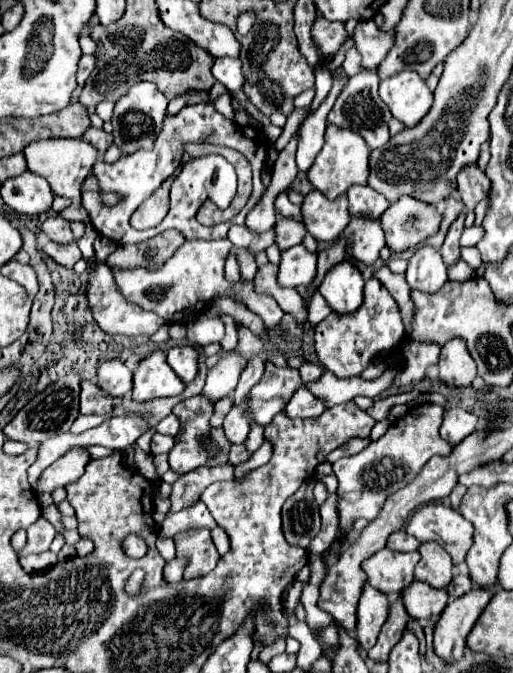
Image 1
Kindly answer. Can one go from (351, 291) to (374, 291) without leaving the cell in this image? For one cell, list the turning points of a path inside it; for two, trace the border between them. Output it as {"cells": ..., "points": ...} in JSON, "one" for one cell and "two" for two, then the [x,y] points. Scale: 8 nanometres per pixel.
{"cells":"two","points":[[332,311],[335,311],[339,314],[356,312],[356,309],[358,309],[358,307],[363,303],[363,290],[365,287],[365,282]]}

